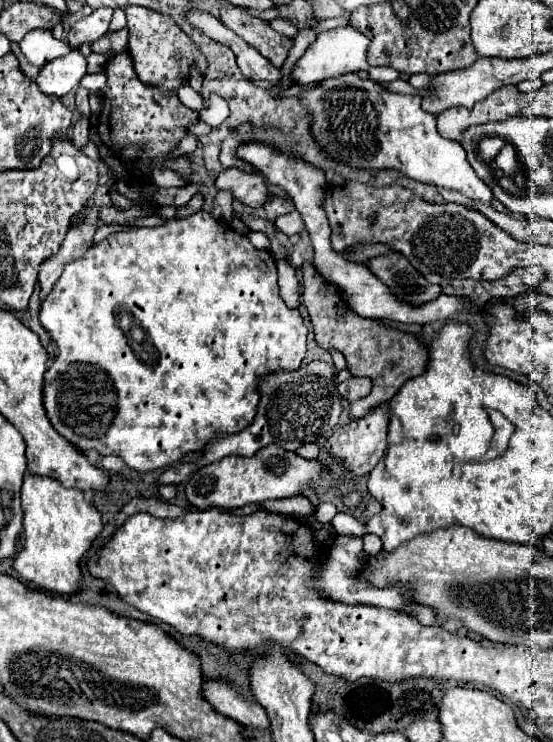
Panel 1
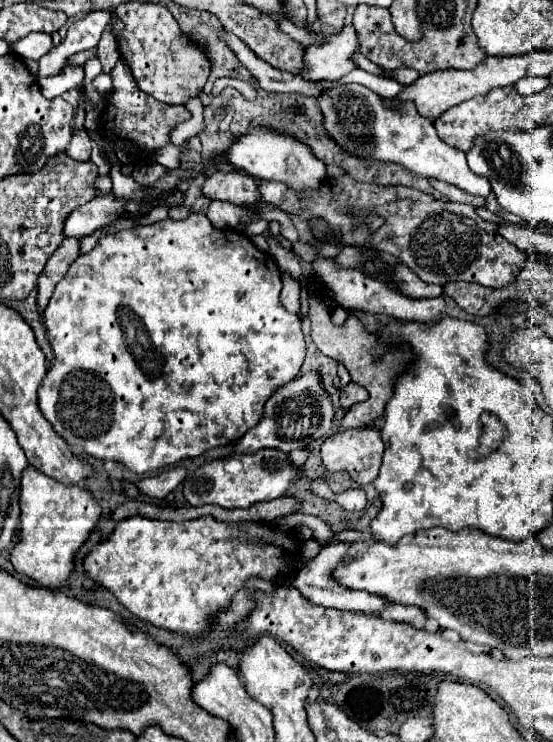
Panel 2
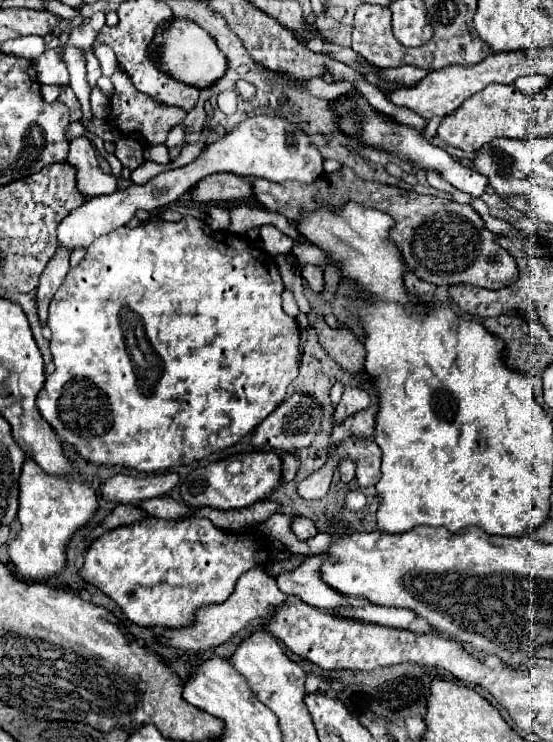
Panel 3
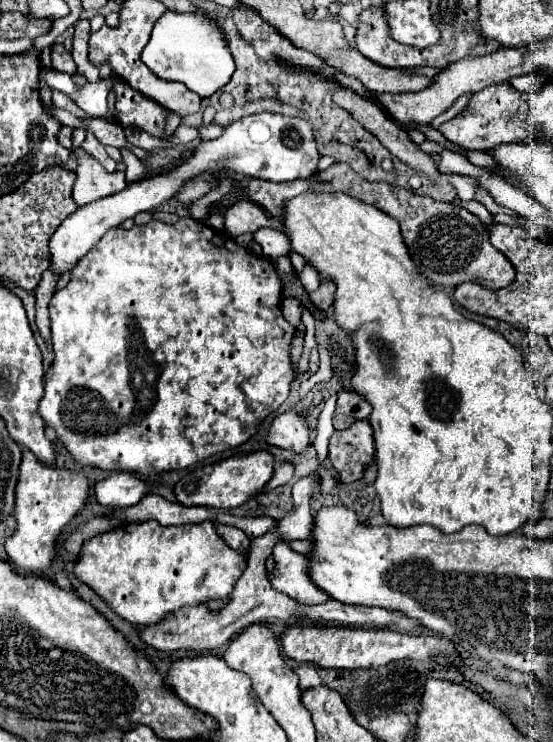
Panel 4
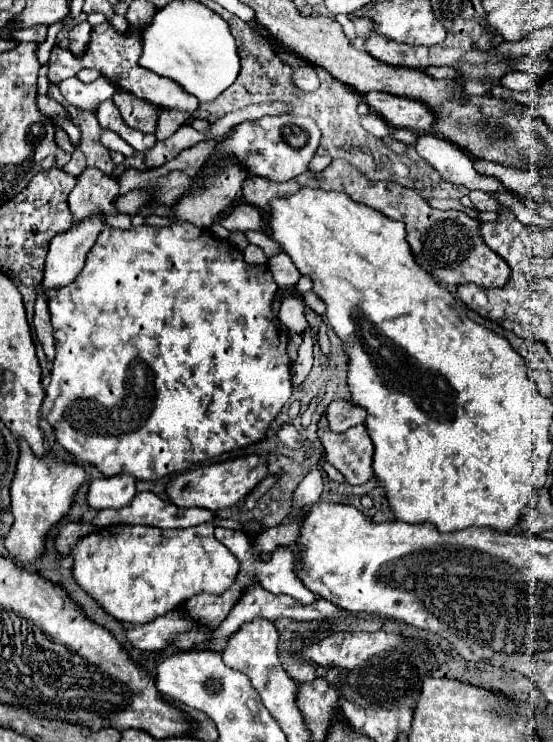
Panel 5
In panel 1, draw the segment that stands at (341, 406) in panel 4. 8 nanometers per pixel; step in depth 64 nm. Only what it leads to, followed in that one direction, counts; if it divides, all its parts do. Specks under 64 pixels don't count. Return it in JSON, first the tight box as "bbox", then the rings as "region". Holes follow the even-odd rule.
{"bbox":[338,378,370,402],"region":[[[350,378],[342,384],[338,384],[338,392],[348,402],[354,402],[354,400],[364,398],[370,392],[370,384],[368,384],[368,380],[362,380],[362,378]]]}

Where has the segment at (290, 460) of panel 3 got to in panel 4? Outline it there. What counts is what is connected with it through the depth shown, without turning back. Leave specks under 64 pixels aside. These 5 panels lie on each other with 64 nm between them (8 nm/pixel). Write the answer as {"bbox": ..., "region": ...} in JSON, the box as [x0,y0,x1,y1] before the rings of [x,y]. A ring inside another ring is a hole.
{"bbox":[262,461,293,493],"region":[[[286,461],[282,462],[276,469],[274,469],[274,474],[267,485],[263,488],[262,493],[288,483],[293,475],[293,465]]]}

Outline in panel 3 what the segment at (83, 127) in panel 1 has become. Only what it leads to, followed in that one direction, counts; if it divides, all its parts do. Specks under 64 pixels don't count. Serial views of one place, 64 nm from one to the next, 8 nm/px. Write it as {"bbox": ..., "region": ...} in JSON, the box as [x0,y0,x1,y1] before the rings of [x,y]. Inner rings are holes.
{"bbox":[68,136,130,198],"region":[[[78,136],[76,140],[70,142],[70,152],[68,152],[68,164],[72,164],[76,168],[76,184],[78,184],[78,192],[84,198],[94,198],[94,196],[102,196],[102,194],[112,194],[118,190],[118,180],[130,178],[130,170],[122,168],[122,176],[114,176],[114,174],[106,174],[100,170],[96,152],[92,148],[92,144],[88,142],[88,138]]]}

